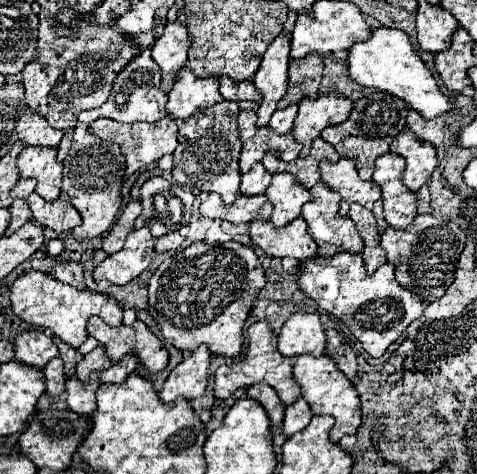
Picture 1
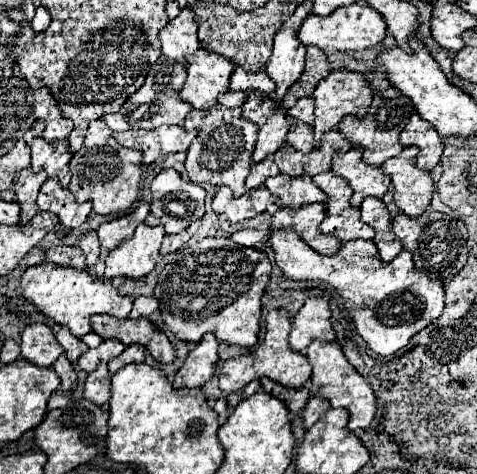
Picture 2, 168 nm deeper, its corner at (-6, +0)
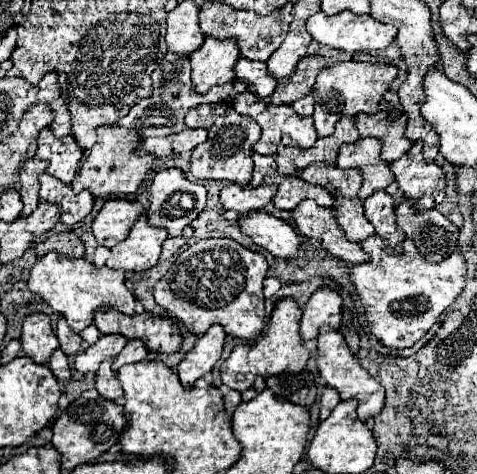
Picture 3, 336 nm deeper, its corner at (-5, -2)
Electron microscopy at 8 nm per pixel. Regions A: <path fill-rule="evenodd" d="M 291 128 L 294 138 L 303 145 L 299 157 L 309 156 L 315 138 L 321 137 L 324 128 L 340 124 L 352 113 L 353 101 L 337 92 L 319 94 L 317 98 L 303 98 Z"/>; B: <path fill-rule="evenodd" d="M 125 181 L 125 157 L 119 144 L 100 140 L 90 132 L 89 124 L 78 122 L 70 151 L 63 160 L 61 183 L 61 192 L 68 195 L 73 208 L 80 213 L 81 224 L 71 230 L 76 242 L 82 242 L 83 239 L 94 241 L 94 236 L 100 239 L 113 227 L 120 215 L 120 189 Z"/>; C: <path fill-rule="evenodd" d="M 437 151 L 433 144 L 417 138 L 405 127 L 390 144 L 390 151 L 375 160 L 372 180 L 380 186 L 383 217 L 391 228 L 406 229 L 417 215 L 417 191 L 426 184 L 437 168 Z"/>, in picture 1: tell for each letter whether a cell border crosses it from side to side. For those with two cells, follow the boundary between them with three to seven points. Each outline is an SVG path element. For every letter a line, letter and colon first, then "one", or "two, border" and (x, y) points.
A: one
B: one
C: two, border (390, 151), (404, 158), (402, 181), (416, 191)

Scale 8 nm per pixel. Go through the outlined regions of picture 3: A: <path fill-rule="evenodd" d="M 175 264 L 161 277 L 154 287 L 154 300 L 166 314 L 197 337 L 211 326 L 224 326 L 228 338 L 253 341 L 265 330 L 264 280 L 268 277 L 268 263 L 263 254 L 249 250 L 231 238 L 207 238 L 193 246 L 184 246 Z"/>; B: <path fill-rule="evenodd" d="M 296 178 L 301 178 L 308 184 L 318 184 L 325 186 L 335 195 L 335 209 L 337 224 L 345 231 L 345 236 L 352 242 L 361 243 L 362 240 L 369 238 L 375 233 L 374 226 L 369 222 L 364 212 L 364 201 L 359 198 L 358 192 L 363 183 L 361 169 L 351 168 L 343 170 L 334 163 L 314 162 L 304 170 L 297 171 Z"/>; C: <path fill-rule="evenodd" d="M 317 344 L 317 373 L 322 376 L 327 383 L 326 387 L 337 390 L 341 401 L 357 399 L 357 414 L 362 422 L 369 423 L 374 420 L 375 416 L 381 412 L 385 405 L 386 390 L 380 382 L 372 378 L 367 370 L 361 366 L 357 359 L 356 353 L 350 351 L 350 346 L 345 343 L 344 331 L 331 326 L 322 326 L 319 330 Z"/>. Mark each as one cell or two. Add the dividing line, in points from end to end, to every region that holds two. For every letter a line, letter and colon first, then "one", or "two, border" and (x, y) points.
A: one
B: one
C: one

